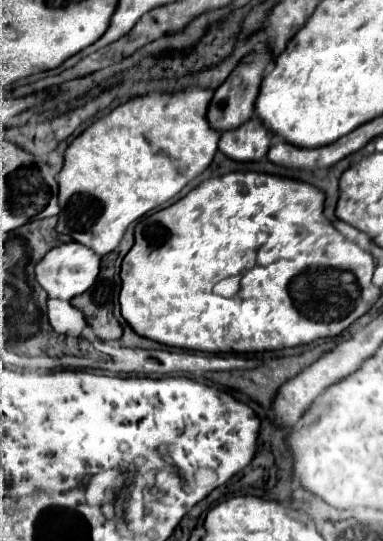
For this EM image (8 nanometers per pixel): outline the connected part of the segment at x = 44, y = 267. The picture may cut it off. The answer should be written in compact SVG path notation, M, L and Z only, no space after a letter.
M68 242L54 246L34 268L36 272L36 282L50 294L48 298L58 298L58 300L72 300L74 296L86 292L94 282L100 272L100 256L94 254L92 250L86 250L86 246L78 242Z

